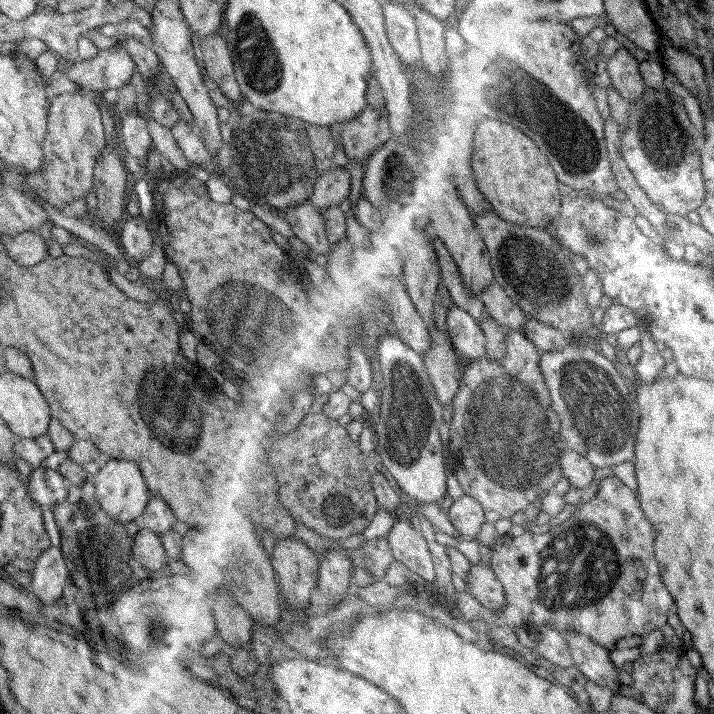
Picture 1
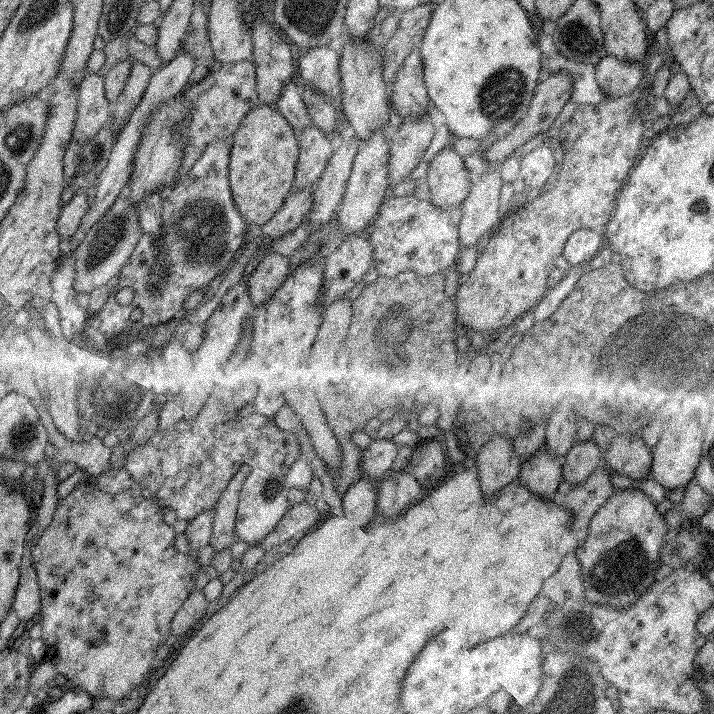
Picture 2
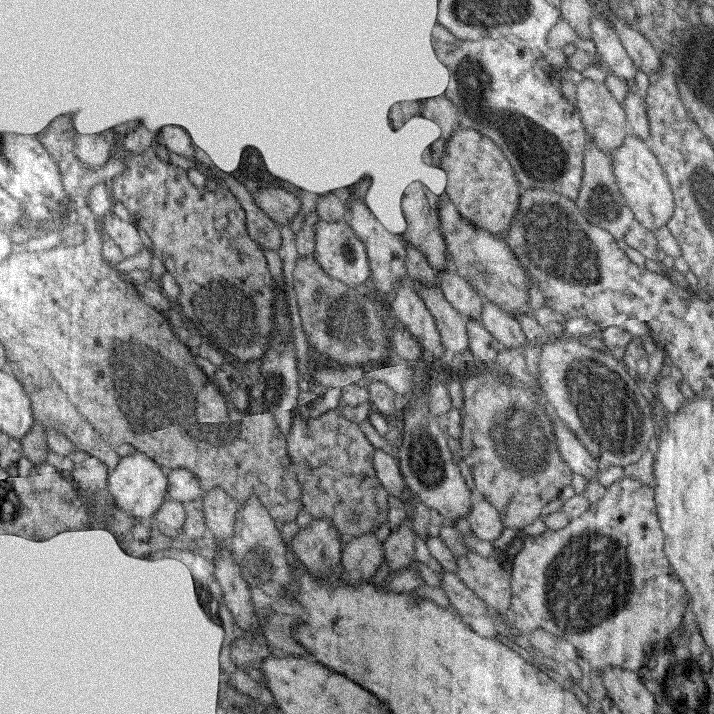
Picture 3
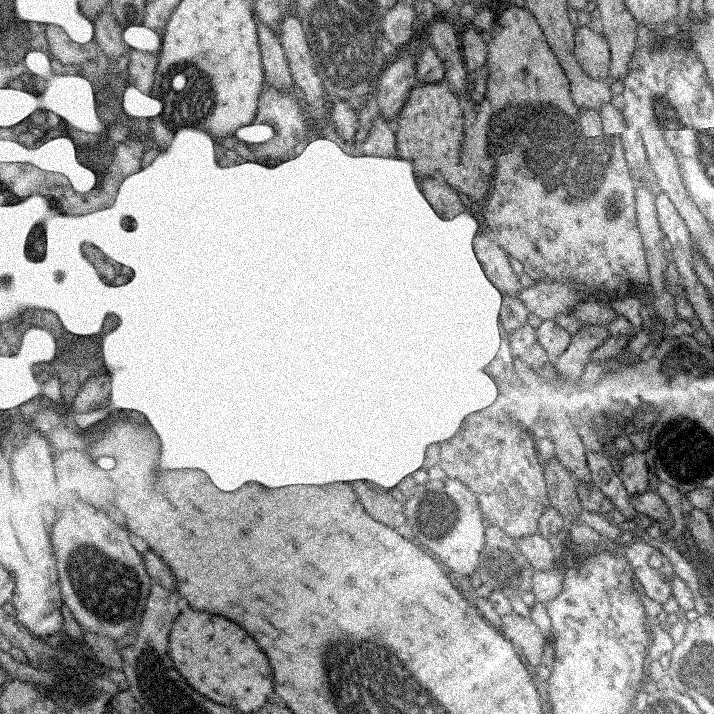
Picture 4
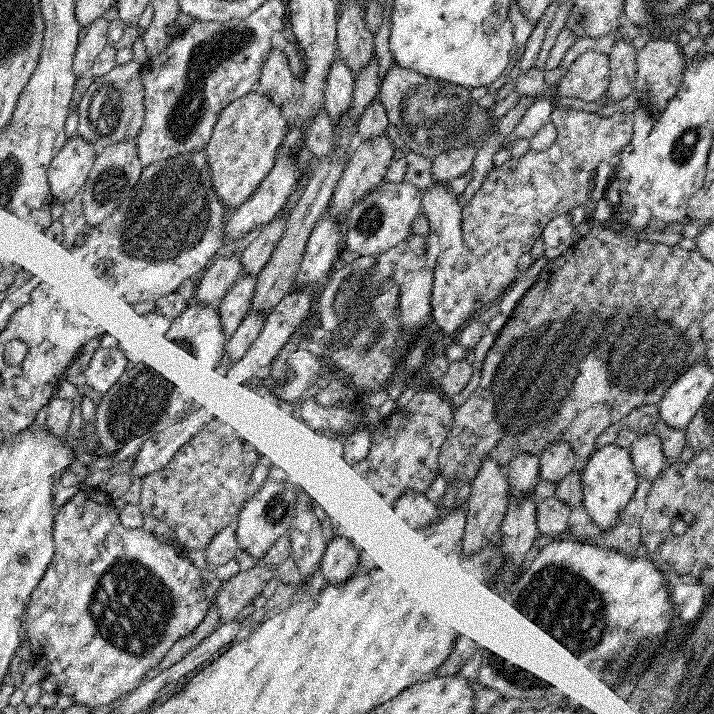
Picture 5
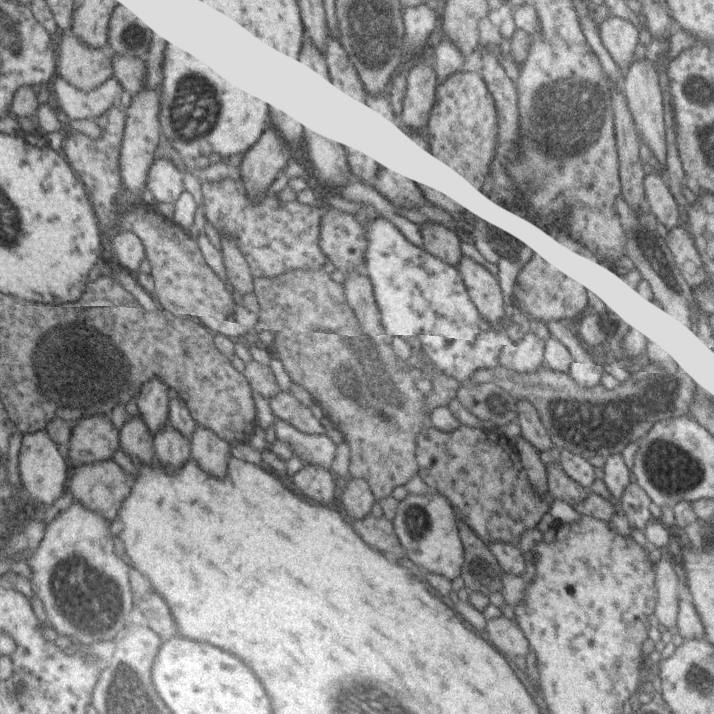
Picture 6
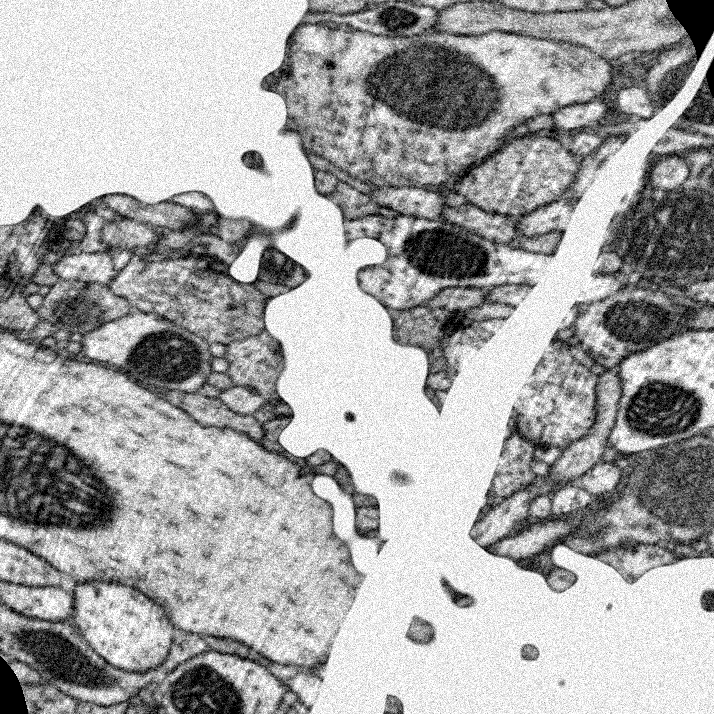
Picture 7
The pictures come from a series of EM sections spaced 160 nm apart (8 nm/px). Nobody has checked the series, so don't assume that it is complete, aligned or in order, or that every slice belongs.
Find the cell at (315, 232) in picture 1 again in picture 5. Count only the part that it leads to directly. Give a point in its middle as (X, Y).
(453, 163)

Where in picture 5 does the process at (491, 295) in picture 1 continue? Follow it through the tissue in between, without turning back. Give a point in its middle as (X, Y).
(254, 258)

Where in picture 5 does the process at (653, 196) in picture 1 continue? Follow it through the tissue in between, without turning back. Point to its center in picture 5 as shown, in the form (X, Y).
(70, 171)

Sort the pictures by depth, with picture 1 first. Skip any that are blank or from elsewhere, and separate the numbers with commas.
1, 3, 5, 2, 6, 4, 7

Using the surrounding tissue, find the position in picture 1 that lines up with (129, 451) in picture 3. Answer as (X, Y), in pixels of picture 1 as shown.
(101, 466)

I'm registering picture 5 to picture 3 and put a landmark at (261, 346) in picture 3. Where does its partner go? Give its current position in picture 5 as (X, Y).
(431, 329)

